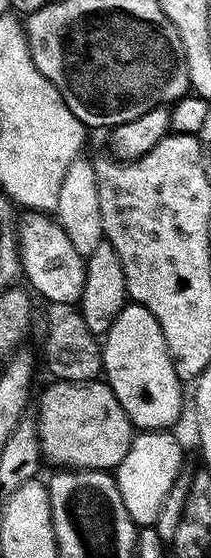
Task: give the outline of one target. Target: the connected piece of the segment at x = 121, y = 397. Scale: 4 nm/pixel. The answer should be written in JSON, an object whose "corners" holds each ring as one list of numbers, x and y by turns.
{"corners":[[126,304,118,320,114,320,108,333,103,335,102,349,103,377,114,396,118,396,118,404,126,408,126,416,132,421,133,427,140,432,172,428,180,418,180,405,184,398,180,395,182,383,174,372,158,320,154,320,146,308]]}

